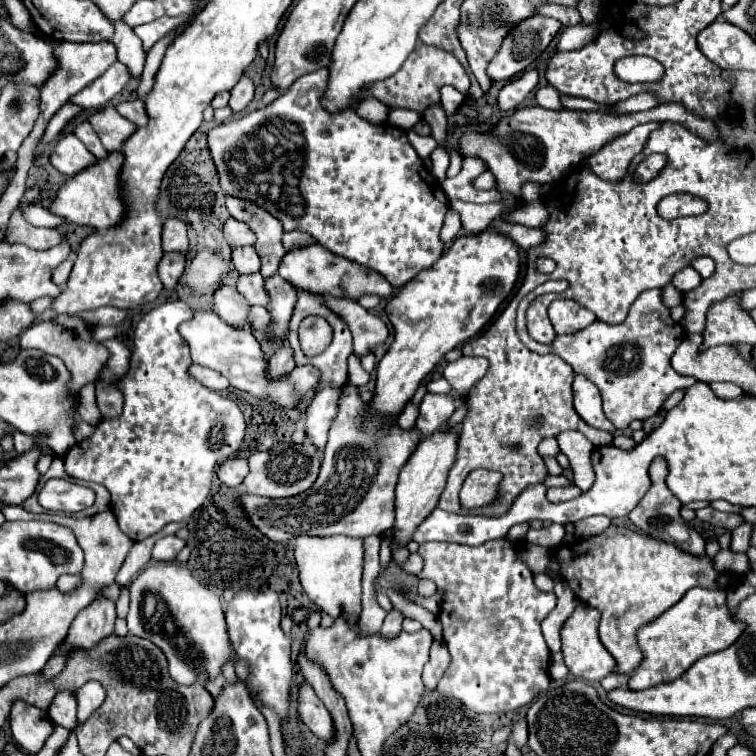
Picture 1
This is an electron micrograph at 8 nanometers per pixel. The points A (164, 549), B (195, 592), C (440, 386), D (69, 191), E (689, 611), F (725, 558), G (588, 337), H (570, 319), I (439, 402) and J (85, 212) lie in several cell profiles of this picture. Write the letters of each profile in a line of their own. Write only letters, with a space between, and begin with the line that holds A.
A
B
C
D J
E
F
G
H
I

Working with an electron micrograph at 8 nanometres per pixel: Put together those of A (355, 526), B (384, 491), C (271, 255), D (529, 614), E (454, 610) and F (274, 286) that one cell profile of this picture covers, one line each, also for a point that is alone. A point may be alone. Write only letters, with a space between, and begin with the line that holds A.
A B
C
D E
F

